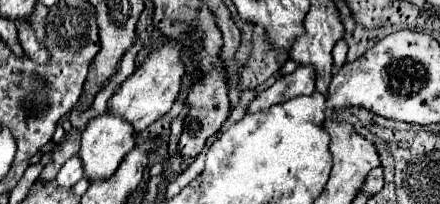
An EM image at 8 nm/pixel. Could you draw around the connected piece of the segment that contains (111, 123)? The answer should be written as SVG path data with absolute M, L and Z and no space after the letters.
M106 112L90 118L86 128L82 130L82 148L78 154L84 164L84 176L92 182L98 178L110 178L120 166L122 158L134 146L136 146L134 130L130 130L130 124L124 118L114 118L114 114L106 114Z

